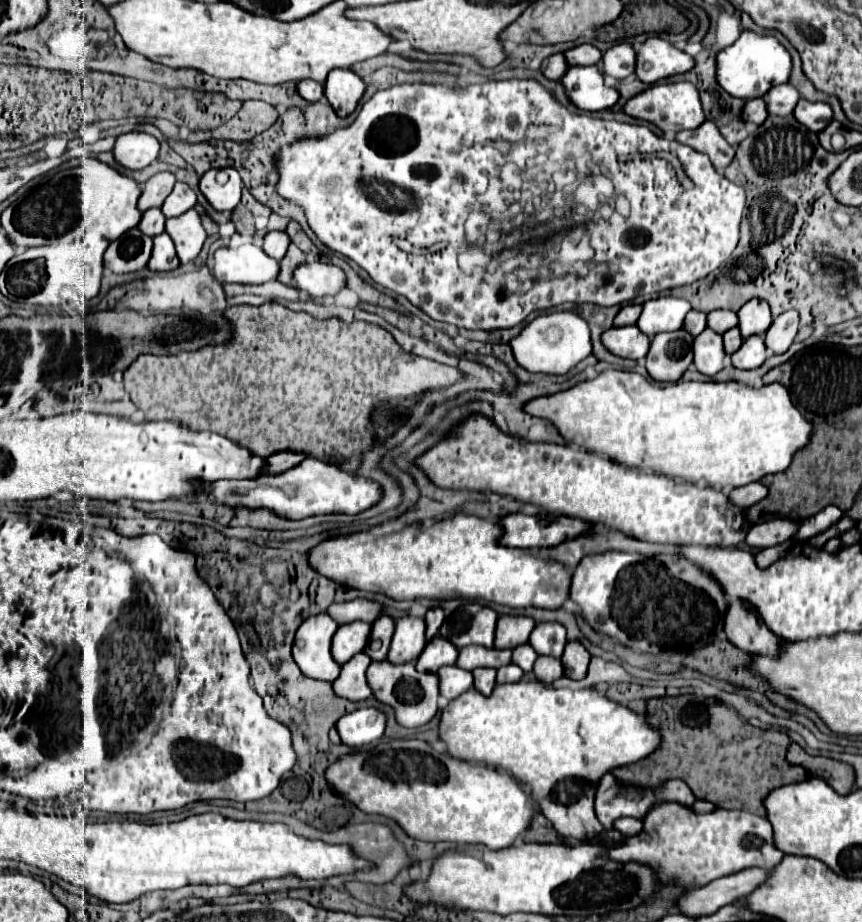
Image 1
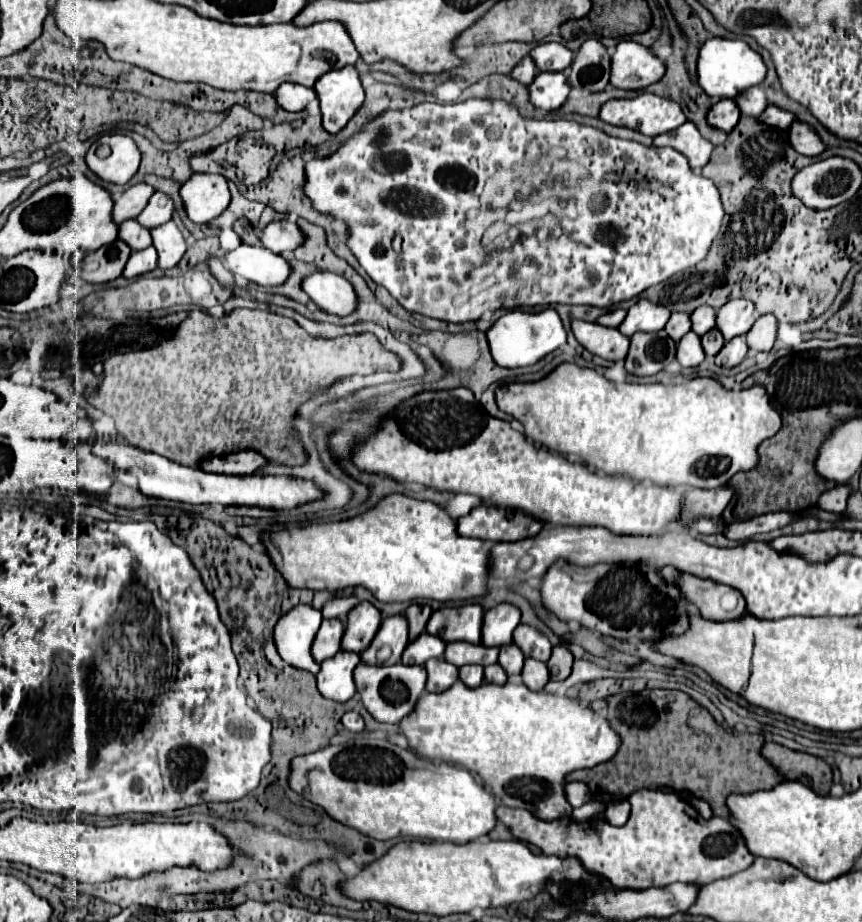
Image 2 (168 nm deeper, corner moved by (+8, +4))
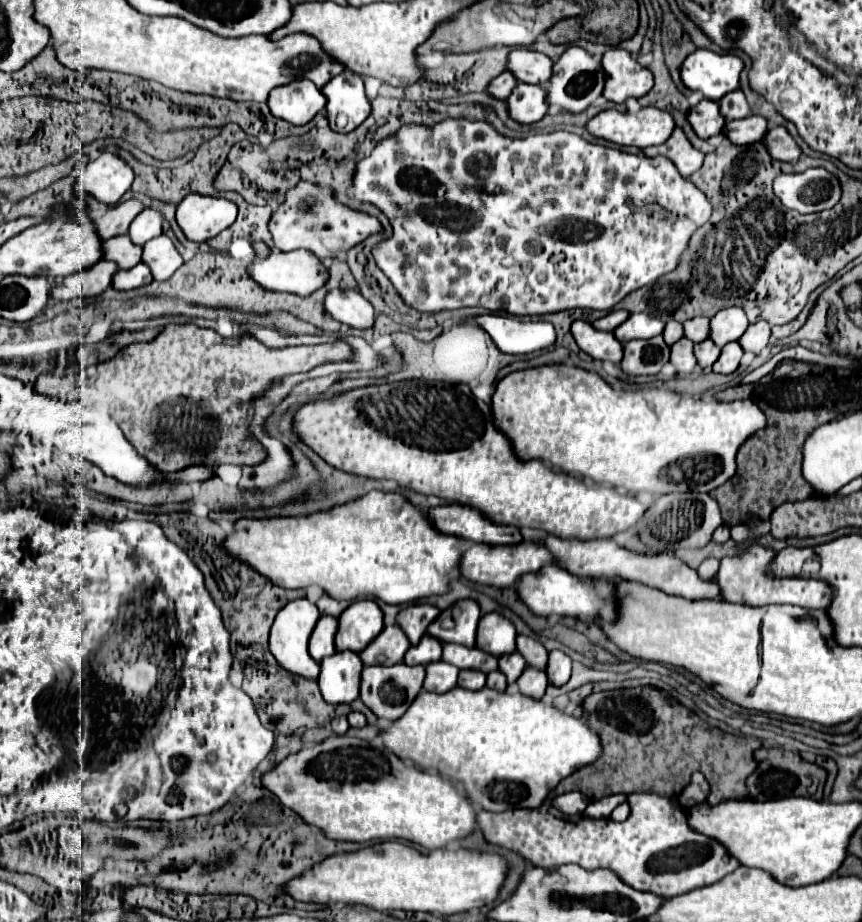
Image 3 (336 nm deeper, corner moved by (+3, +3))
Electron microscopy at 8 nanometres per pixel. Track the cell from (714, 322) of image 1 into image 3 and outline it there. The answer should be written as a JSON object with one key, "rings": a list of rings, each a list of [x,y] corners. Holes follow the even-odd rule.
{"rings":[[[692,318],[692,320],[686,320],[682,326],[684,326],[684,338],[692,340],[694,344],[696,342],[702,342],[708,338],[708,318]]]}

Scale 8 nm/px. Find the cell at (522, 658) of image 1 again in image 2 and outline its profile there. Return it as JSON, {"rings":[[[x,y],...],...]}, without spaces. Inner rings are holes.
{"rings":[[[509,643],[509,645],[503,645],[503,647],[501,647],[499,665],[501,665],[509,675],[519,675],[521,669],[523,669],[523,661],[525,661],[525,655],[523,655],[523,651],[521,651],[515,643]]]}

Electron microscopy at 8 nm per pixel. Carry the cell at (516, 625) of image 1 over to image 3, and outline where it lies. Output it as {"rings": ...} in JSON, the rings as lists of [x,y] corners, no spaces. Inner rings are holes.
{"rings":[[[496,612],[480,618],[476,636],[476,646],[488,650],[488,654],[496,654],[496,658],[516,652],[516,630],[512,622]]]}

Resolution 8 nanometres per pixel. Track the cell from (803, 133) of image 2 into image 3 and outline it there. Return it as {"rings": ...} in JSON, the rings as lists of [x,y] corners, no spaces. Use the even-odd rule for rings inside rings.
{"rings":[[[782,126],[768,128],[762,142],[764,142],[764,146],[768,146],[768,154],[772,154],[772,158],[776,158],[780,162],[796,162],[802,154],[800,148],[794,144],[792,136]]]}

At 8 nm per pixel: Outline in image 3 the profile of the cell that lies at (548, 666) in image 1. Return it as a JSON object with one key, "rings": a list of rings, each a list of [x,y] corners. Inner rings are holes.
{"rings":[[[528,666],[524,670],[524,674],[516,680],[516,684],[518,684],[520,692],[524,692],[526,696],[540,700],[544,696],[546,686],[548,686],[548,678],[546,678],[546,672],[544,670],[538,670],[538,668]]]}

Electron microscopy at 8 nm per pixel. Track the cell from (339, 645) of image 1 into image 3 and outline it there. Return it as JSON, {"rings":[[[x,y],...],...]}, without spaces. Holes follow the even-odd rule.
{"rings":[[[322,616],[320,622],[316,622],[316,630],[312,632],[312,638],[308,642],[308,652],[316,662],[320,662],[326,656],[332,656],[334,650],[334,634],[338,630],[338,620],[332,616]]]}

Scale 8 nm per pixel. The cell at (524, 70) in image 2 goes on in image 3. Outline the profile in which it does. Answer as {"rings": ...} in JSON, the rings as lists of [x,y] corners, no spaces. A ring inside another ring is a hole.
{"rings":[[[502,72],[500,76],[496,76],[496,78],[488,84],[488,94],[490,94],[492,98],[496,98],[496,100],[506,100],[506,98],[510,96],[510,92],[514,90],[516,84],[518,84],[518,82],[516,82],[516,78],[514,78],[512,74]]]}

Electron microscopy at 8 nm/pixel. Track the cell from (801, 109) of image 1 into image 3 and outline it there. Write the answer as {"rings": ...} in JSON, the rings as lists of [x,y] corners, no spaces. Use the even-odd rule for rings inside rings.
{"rings":[[[748,116],[744,120],[732,120],[724,124],[722,134],[736,146],[748,146],[758,142],[768,130],[768,122],[762,116]]]}

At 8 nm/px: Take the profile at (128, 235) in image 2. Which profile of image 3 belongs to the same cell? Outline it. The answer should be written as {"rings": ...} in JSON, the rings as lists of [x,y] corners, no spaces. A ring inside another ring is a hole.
{"rings":[[[116,236],[104,242],[104,258],[116,262],[118,270],[130,270],[136,266],[142,258],[142,246],[136,246],[130,242],[128,236]]]}

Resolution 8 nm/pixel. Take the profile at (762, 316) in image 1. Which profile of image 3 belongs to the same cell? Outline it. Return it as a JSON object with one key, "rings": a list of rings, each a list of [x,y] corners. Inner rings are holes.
{"rings":[[[726,308],[726,310],[720,310],[718,314],[714,314],[710,318],[710,334],[708,338],[716,344],[716,346],[724,346],[728,342],[734,342],[738,340],[748,328],[748,318],[744,314],[742,308]]]}

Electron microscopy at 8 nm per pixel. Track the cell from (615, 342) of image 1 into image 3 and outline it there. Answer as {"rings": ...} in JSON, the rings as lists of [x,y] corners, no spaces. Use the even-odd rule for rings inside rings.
{"rings":[[[584,320],[572,322],[572,336],[582,352],[594,360],[610,360],[618,364],[622,360],[622,344],[614,338],[612,332],[600,332]]]}

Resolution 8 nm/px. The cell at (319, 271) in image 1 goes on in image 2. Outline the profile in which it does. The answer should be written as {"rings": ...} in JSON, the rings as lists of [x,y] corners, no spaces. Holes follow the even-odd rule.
{"rings":[[[315,271],[307,275],[301,287],[307,291],[311,301],[327,313],[349,315],[357,305],[357,295],[351,283],[331,271]]]}

